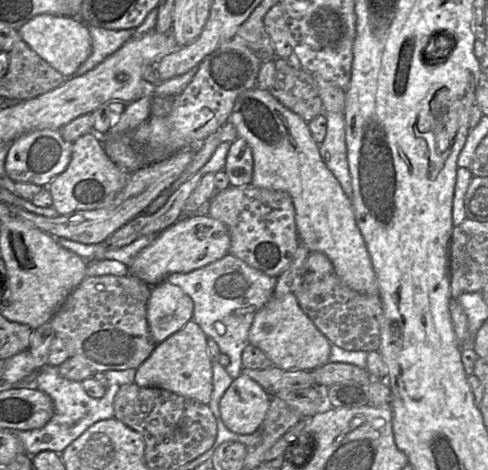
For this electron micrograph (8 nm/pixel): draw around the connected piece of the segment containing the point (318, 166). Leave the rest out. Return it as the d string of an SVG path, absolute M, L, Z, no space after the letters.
M256 86L242 92L236 99L230 115L231 122L240 138L250 145L253 153L253 177L251 185L287 192L295 208L295 222L302 243L310 252L322 252L331 261L333 272L351 289L363 294L379 295L378 280L364 238L357 226L351 198L343 191L339 181L324 163L319 144L313 139L300 116L283 106L269 90Z

